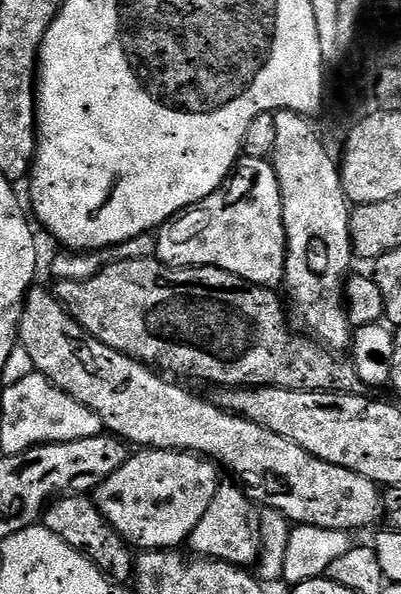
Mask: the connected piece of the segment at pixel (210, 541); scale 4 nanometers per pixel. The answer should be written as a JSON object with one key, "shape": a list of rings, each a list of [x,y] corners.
{"shape":[[[225,484],[218,485],[217,491],[215,492],[215,496],[211,500],[211,504],[207,504],[207,512],[203,512],[203,520],[199,520],[199,524],[193,530],[192,534],[189,536],[189,540],[187,543],[188,549],[191,548],[194,551],[192,552],[194,555],[200,556],[202,558],[214,558],[215,560],[219,560],[220,562],[229,562],[233,566],[240,566],[242,568],[249,568],[258,561],[259,555],[261,553],[261,540],[259,537],[259,526],[258,523],[255,521],[255,514],[253,518],[253,506],[251,503],[245,499],[246,491],[242,489],[240,485],[232,484],[233,486],[225,486]]]}

